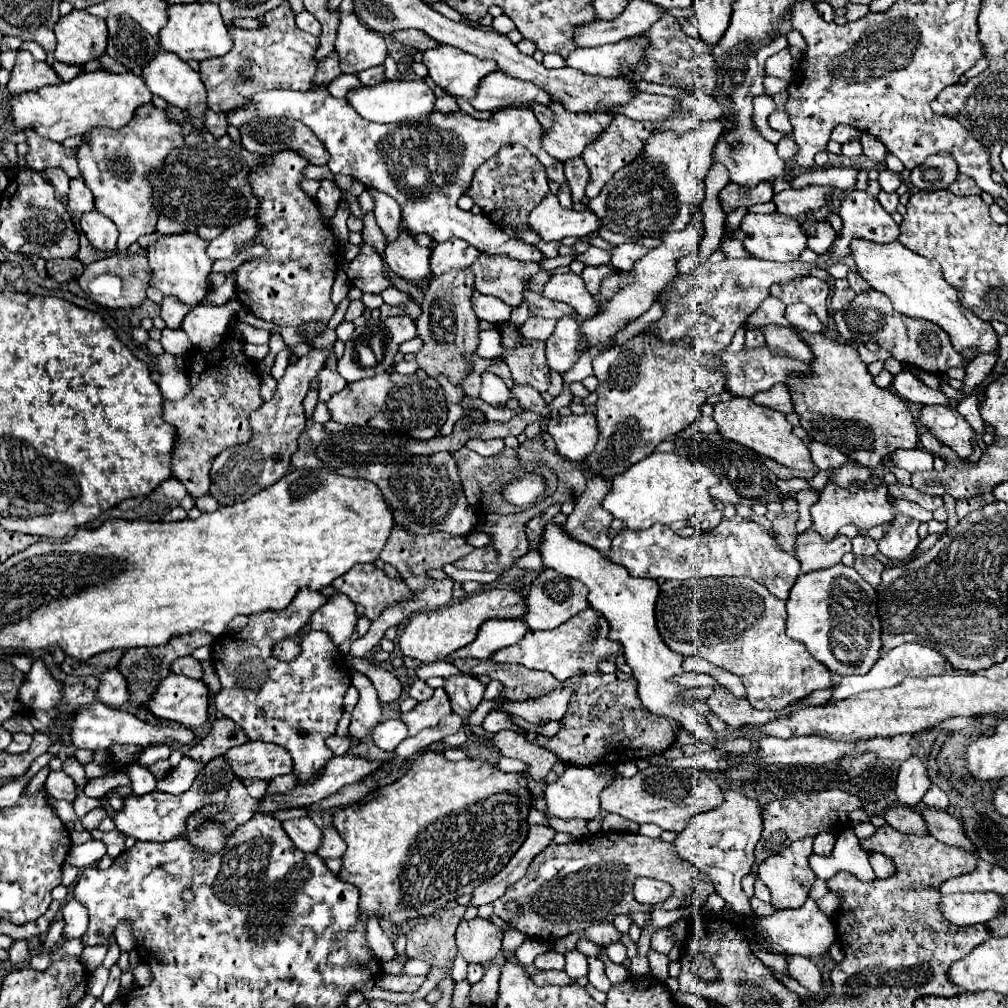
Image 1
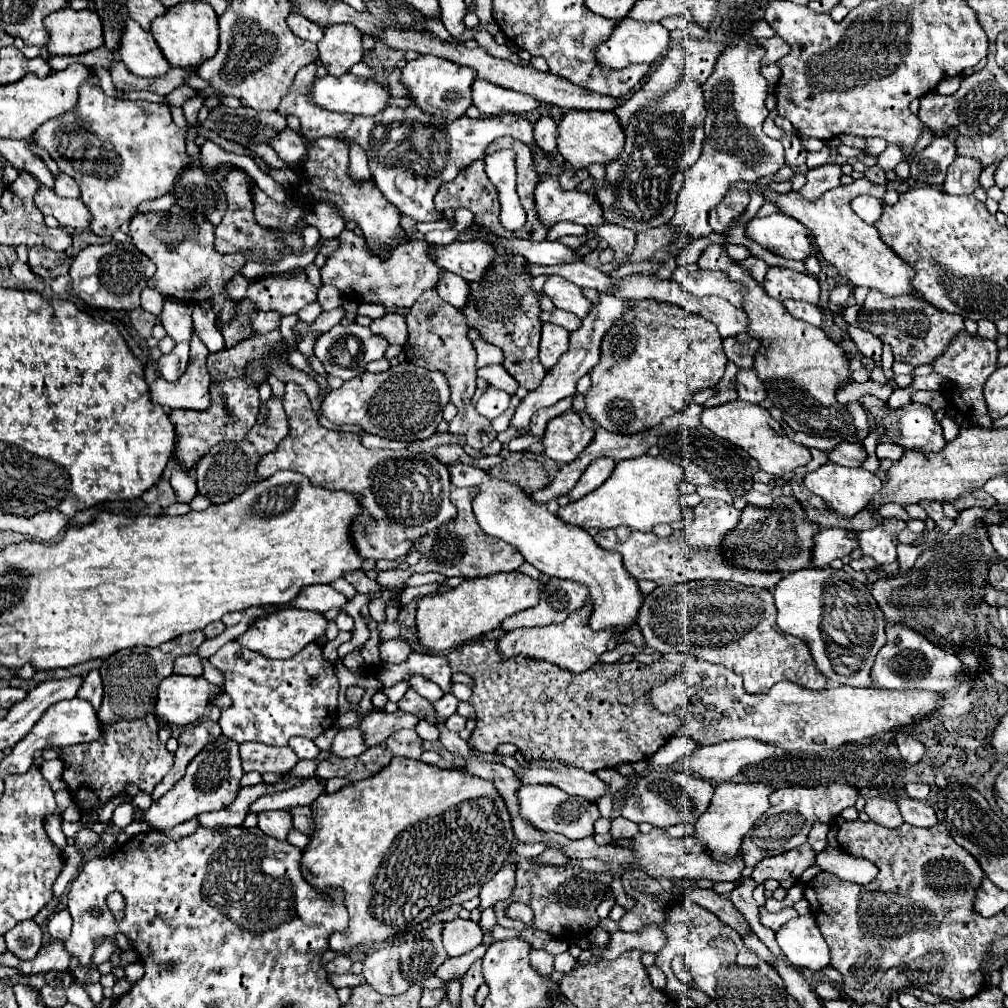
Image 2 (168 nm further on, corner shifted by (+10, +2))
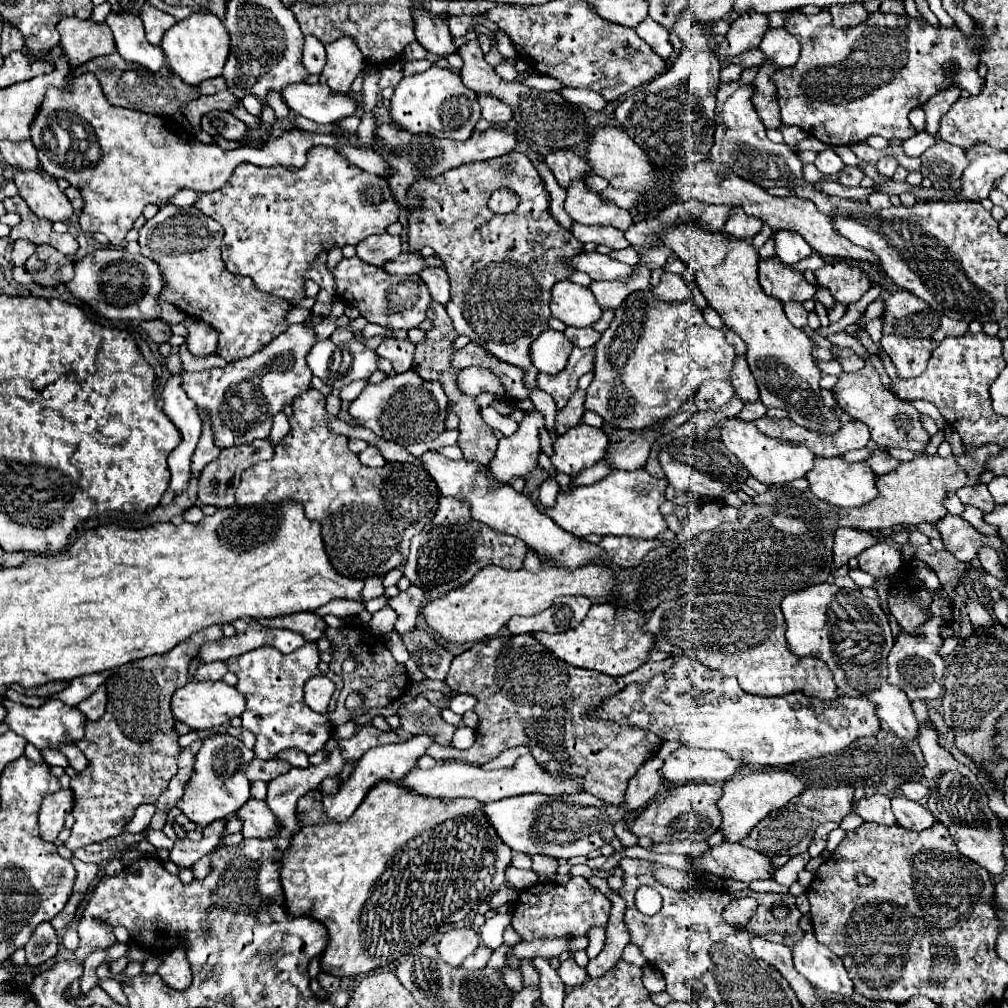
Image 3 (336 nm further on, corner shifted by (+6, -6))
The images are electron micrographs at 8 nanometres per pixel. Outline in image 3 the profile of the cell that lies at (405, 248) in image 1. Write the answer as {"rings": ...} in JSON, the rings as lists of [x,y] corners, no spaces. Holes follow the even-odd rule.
{"rings":[[[313,146],[313,150],[309,150],[307,154],[307,166],[303,166],[301,170],[241,164],[233,170],[223,188],[201,194],[193,206],[223,226],[225,236],[221,252],[227,270],[253,278],[259,290],[285,298],[289,302],[303,298],[305,268],[323,248],[329,250],[333,244],[341,248],[345,244],[359,244],[367,238],[367,234],[387,232],[387,226],[397,222],[399,218],[399,208],[393,200],[387,180],[383,176],[375,176],[357,168],[327,146]]]}

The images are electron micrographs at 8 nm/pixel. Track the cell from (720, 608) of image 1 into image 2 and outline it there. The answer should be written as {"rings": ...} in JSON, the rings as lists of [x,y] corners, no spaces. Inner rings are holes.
{"rings":[[[693,580],[677,586],[661,586],[645,598],[645,604],[637,616],[637,624],[645,638],[645,646],[649,646],[651,650],[661,654],[685,652],[695,658],[709,660],[711,664],[723,664],[743,678],[745,690],[749,694],[767,692],[773,684],[783,680],[811,690],[823,690],[827,684],[827,678],[817,670],[807,644],[795,636],[785,634],[775,624],[775,604],[769,590],[741,584],[733,584],[731,588],[727,586],[727,582],[721,580]]]}

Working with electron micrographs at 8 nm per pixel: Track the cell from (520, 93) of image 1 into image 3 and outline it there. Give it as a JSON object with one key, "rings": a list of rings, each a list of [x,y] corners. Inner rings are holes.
{"rings":[[[479,94],[479,104],[483,118],[489,120],[491,124],[505,124],[513,118],[513,108],[495,96]]]}

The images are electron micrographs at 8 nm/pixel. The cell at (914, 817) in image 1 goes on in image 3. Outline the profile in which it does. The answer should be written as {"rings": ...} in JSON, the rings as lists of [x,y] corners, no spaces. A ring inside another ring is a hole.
{"rings":[[[875,794],[871,798],[861,798],[857,802],[855,812],[865,822],[877,822],[877,824],[885,824],[885,826],[897,824],[893,810],[891,810],[891,804],[889,804],[889,796],[883,796],[883,794]]]}

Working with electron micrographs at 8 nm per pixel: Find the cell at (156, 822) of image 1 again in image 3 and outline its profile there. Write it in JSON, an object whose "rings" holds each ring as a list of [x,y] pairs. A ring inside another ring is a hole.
{"rings":[[[229,734],[205,738],[201,750],[195,756],[195,768],[191,780],[185,786],[185,794],[177,800],[175,808],[201,828],[209,826],[215,820],[233,816],[233,812],[237,812],[251,796],[245,768],[253,760],[253,756],[253,750],[249,750],[239,738],[233,738]]]}

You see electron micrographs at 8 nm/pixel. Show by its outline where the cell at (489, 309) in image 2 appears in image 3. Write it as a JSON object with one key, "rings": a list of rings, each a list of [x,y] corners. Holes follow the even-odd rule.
{"rings":[[[511,152],[483,162],[471,162],[469,166],[453,168],[445,176],[437,176],[433,180],[421,178],[415,186],[411,186],[411,194],[417,194],[419,198],[423,198],[423,202],[417,212],[409,212],[407,244],[412,252],[420,252],[423,246],[431,246],[443,258],[443,268],[447,270],[451,282],[451,300],[447,302],[447,314],[453,320],[455,330],[459,334],[469,336],[471,342],[485,346],[499,360],[519,366],[525,372],[525,386],[531,390],[529,398],[535,408],[545,414],[545,428],[553,430],[557,406],[553,398],[537,386],[539,370],[533,366],[529,350],[537,336],[549,328],[547,322],[551,318],[549,302],[553,284],[565,280],[571,274],[569,266],[561,266],[561,258],[579,254],[583,244],[577,242],[577,238],[573,238],[569,230],[561,228],[553,220],[553,216],[549,214],[551,196],[545,188],[545,182],[541,180],[533,162],[521,152]],[[507,162],[513,166],[511,176],[505,176],[501,172]],[[499,188],[509,188],[519,196],[517,210],[509,214],[495,214],[487,208],[489,196]]]}

